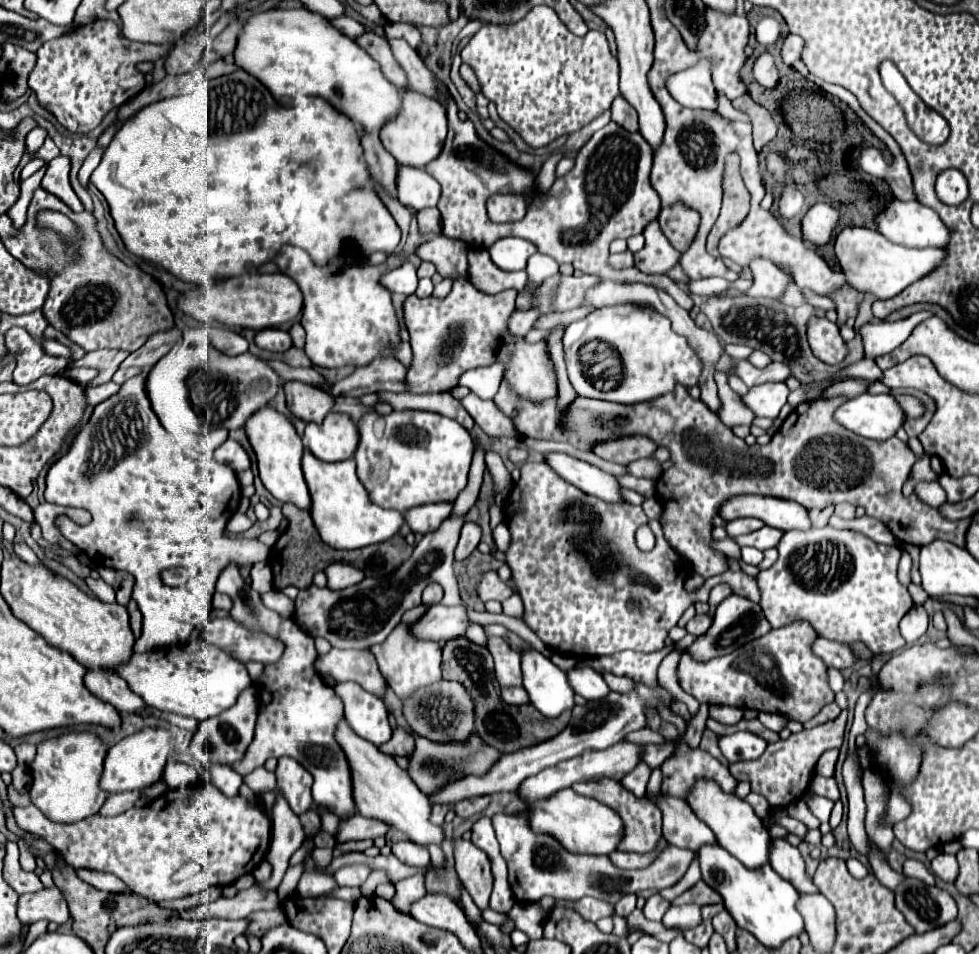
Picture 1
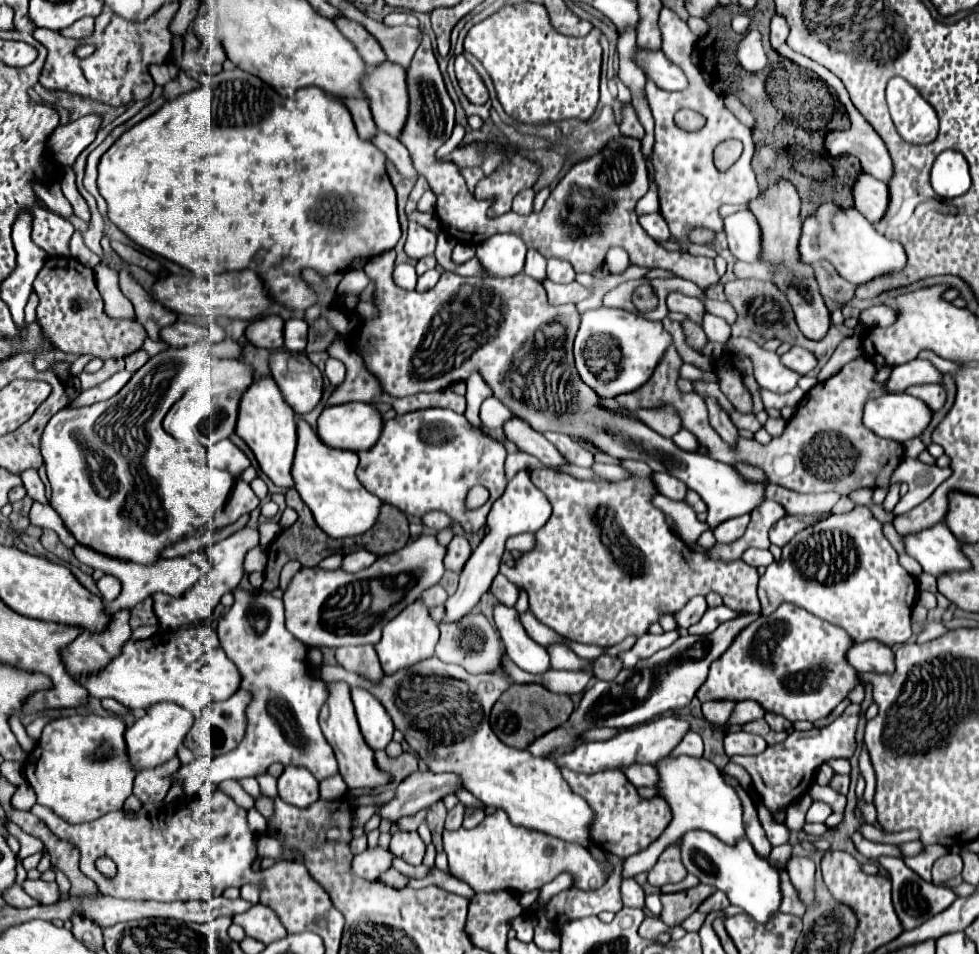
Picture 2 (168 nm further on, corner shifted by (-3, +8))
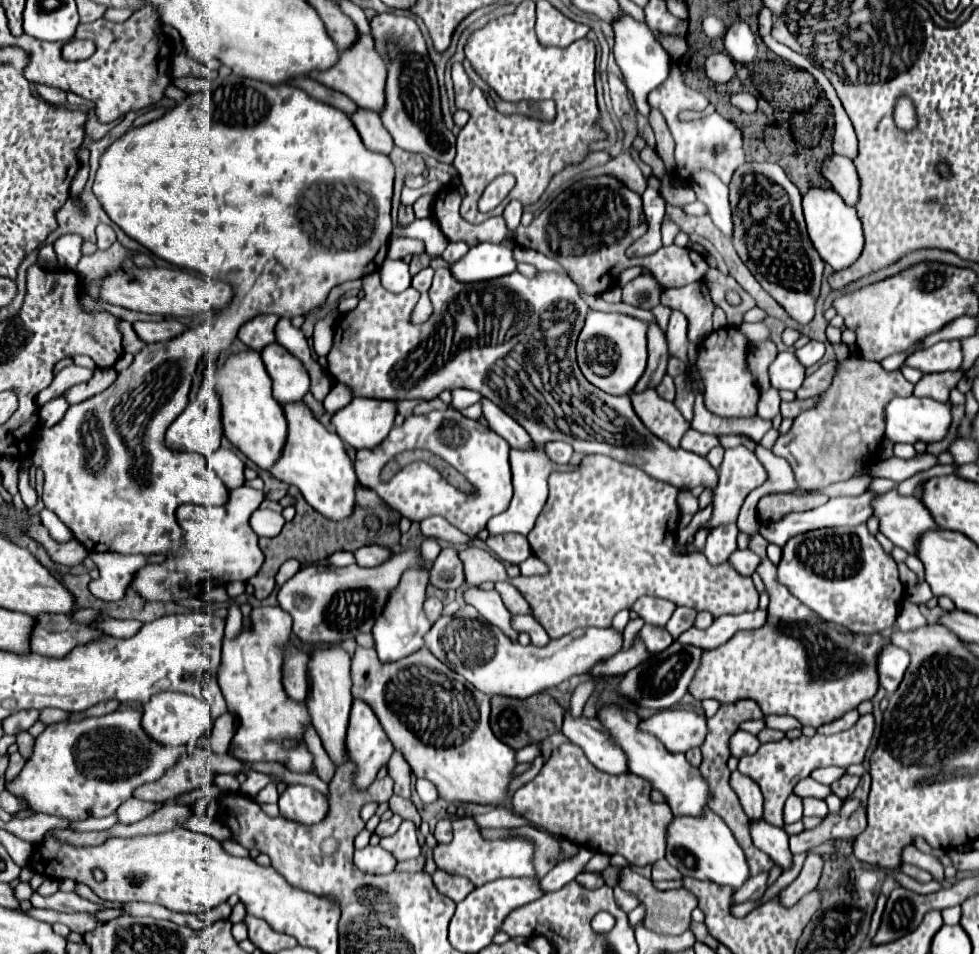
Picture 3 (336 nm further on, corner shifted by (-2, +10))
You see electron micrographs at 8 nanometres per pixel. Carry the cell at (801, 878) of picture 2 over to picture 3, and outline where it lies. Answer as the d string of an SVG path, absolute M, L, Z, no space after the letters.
M760 820L760 822L752 822L750 830L752 830L752 842L762 852L766 852L776 866L780 866L782 870L792 868L792 852L788 848L788 834L782 828L776 828Z

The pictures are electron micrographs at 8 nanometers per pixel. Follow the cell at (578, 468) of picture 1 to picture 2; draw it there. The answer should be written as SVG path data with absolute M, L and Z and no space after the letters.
M511 418L503 424L503 432L507 440L511 440L521 452L527 452L535 458L539 458L547 466L561 466L567 464L565 458L559 454L559 450L547 442L547 438L539 432L535 432L527 422L519 418Z

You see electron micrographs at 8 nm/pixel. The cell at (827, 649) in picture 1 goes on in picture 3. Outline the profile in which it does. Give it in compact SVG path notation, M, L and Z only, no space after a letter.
M888 644L880 650L878 656L878 676L880 676L880 686L886 688L888 694L892 694L898 684L902 682L902 676L908 668L910 656L902 648L896 648L894 644Z

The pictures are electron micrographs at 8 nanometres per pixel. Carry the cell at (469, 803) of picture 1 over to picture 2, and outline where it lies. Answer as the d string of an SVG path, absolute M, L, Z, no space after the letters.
M459 802L453 810L449 810L447 814L447 820L445 820L445 830L457 830L461 828L461 822L463 822L463 812L465 812L465 806Z

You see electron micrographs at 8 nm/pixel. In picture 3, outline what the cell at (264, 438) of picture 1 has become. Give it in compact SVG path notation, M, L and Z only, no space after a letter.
M240 352L230 356L214 376L208 376L204 384L212 384L222 400L224 436L240 448L258 468L270 472L272 464L280 460L280 452L286 444L288 422L282 406L272 396L272 380L262 364L258 352Z

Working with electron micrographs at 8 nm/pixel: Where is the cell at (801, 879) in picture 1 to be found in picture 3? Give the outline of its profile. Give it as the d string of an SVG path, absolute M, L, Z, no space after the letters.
M736 770L736 772L732 772L730 786L732 786L734 792L738 794L740 804L742 804L742 808L744 808L744 812L748 814L748 818L750 818L752 822L762 820L764 796L762 796L758 784L752 782L748 776L744 776L744 774L740 774L740 772Z

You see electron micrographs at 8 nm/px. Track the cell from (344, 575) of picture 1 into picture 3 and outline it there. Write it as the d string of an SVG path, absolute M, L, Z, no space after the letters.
M368 546L368 548L358 548L354 552L356 564L358 566L376 566L382 564L392 552L388 548L380 548L380 546Z

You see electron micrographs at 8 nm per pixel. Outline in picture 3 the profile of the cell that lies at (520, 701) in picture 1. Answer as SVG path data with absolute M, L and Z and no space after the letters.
M358 646L352 658L352 694L354 698L370 704L392 744L402 750L412 772L418 778L434 782L444 800L504 806L514 812L508 786L518 776L516 750L500 742L486 720L490 716L492 696L476 690L472 684L468 684L468 680L464 680L464 676L442 664L428 648L422 648L404 660L382 664L374 648L366 650Z

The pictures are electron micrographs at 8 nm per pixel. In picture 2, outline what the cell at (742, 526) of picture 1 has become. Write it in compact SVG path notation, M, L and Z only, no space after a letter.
M749 514L737 516L737 518L733 518L733 520L725 520L723 524L719 524L719 526L713 530L717 544L731 544L731 542L735 542L737 538L743 536L747 524L749 524Z

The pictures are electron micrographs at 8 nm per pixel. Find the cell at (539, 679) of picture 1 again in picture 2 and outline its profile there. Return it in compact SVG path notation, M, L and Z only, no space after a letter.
M497 604L493 608L493 620L495 626L503 638L507 656L525 672L531 674L541 674L545 670L549 670L549 654L545 652L543 646L539 646L537 642L533 642L521 622L519 622L519 614L515 608L507 608L503 604Z

